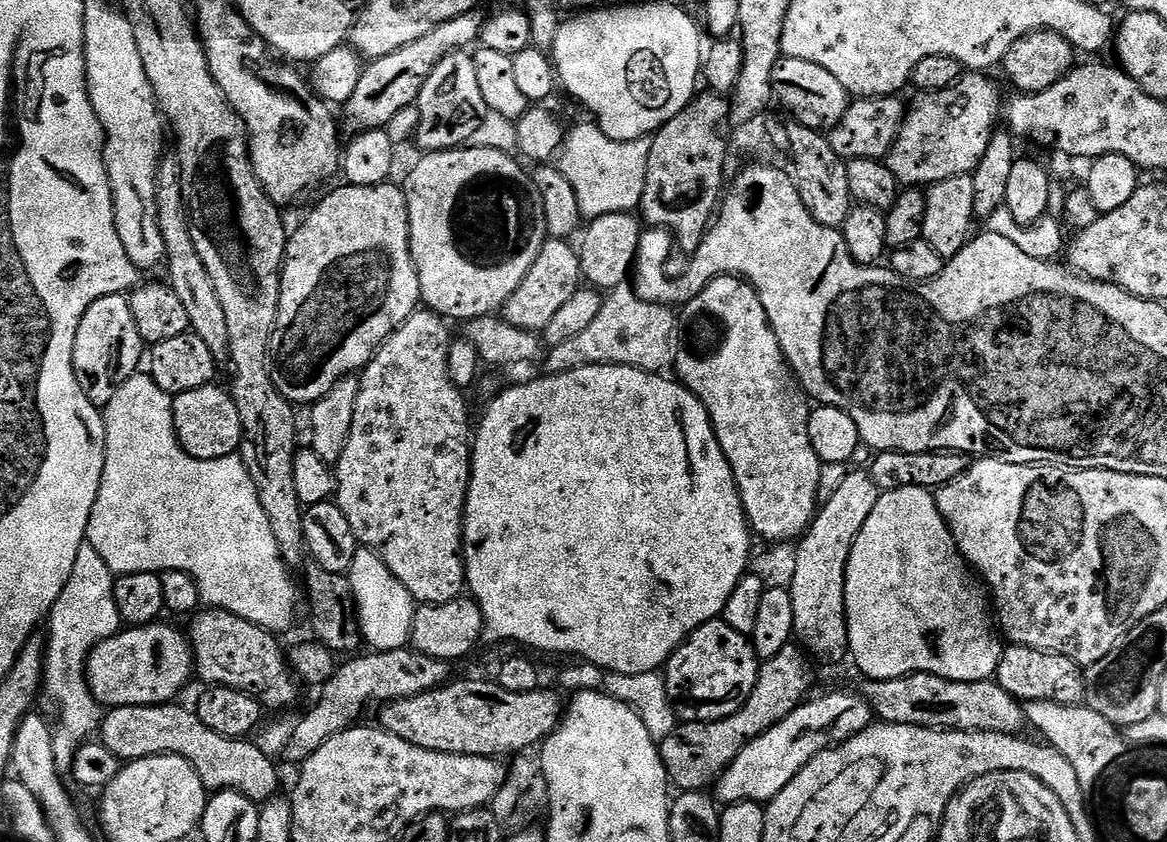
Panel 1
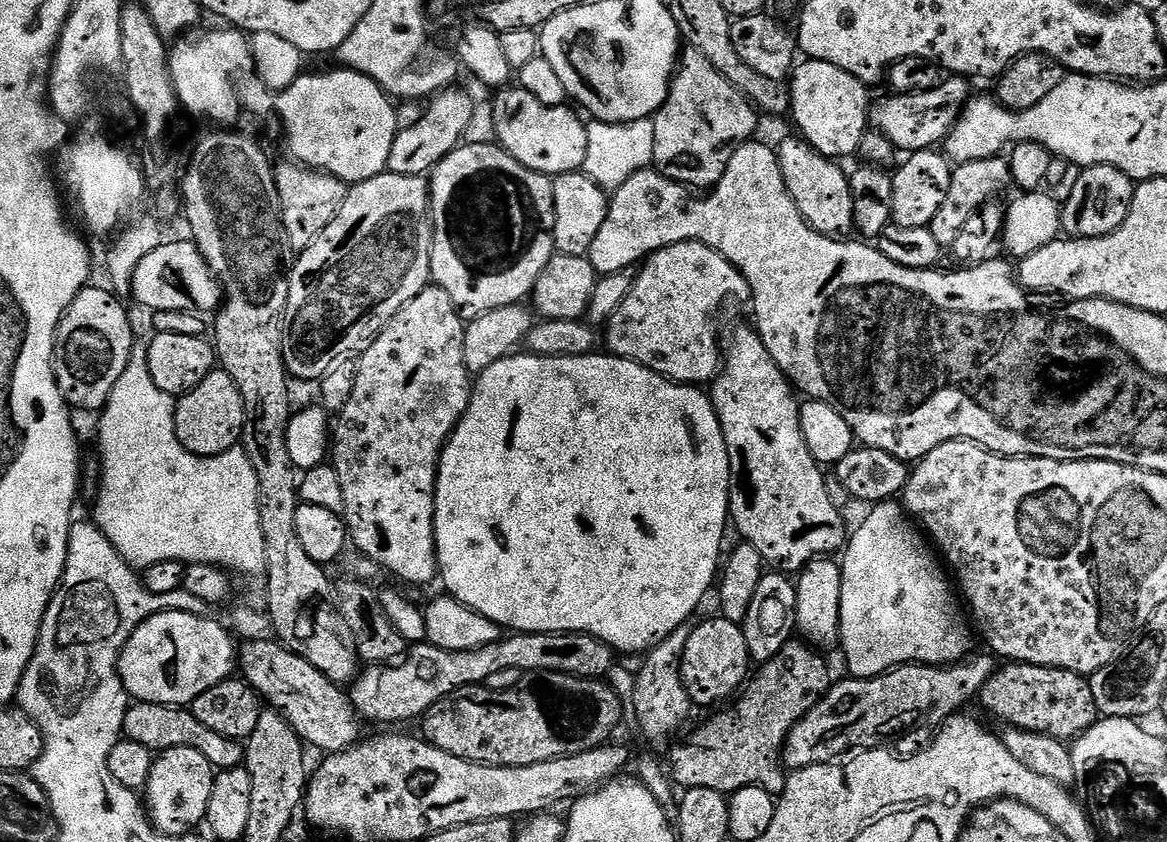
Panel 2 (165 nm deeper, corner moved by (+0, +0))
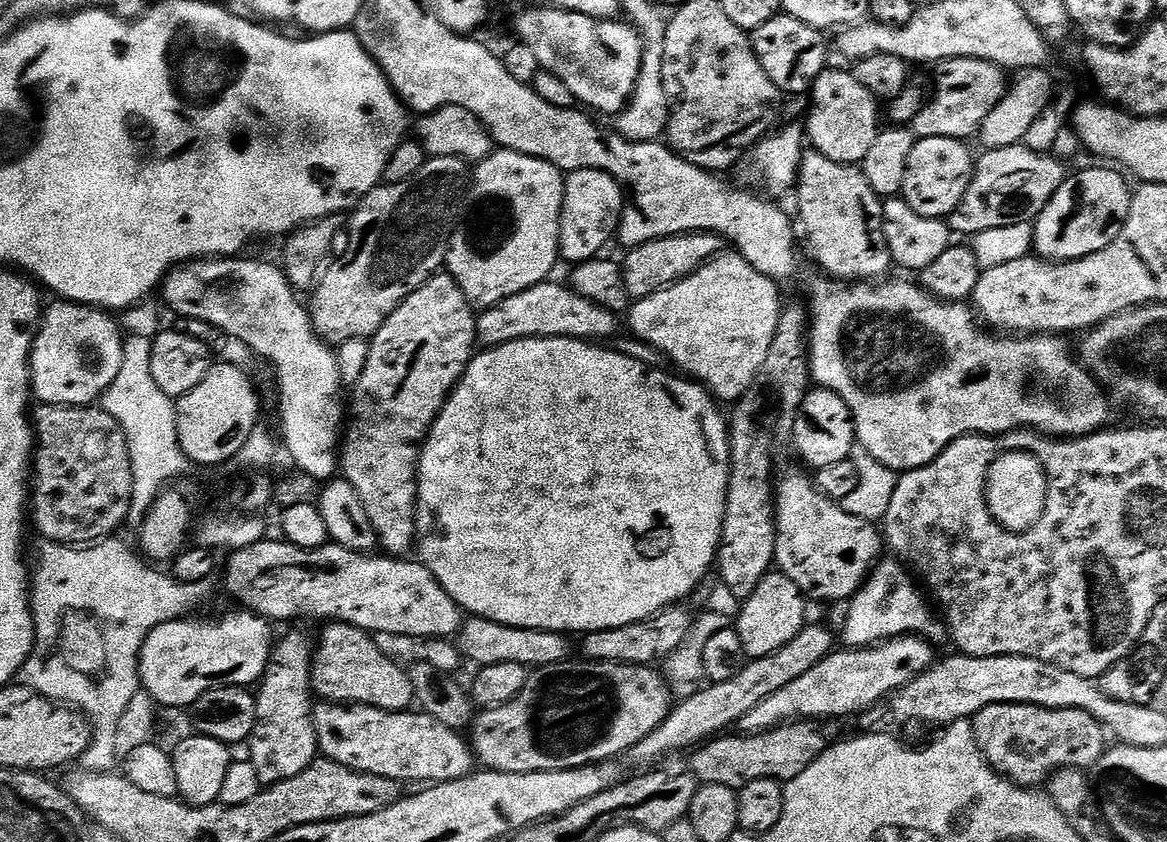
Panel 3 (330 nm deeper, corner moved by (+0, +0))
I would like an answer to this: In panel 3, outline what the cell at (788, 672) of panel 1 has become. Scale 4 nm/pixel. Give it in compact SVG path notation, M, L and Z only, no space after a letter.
M797 720L786 724L779 724L777 728L771 728L765 732L753 732L751 734L721 734L697 747L691 753L691 775L695 776L700 784L713 784L714 786L726 786L727 788L745 788L750 782L758 782L758 778L770 778L787 782L798 778L810 762L814 762L833 743L832 732L827 728L827 723L814 720Z

